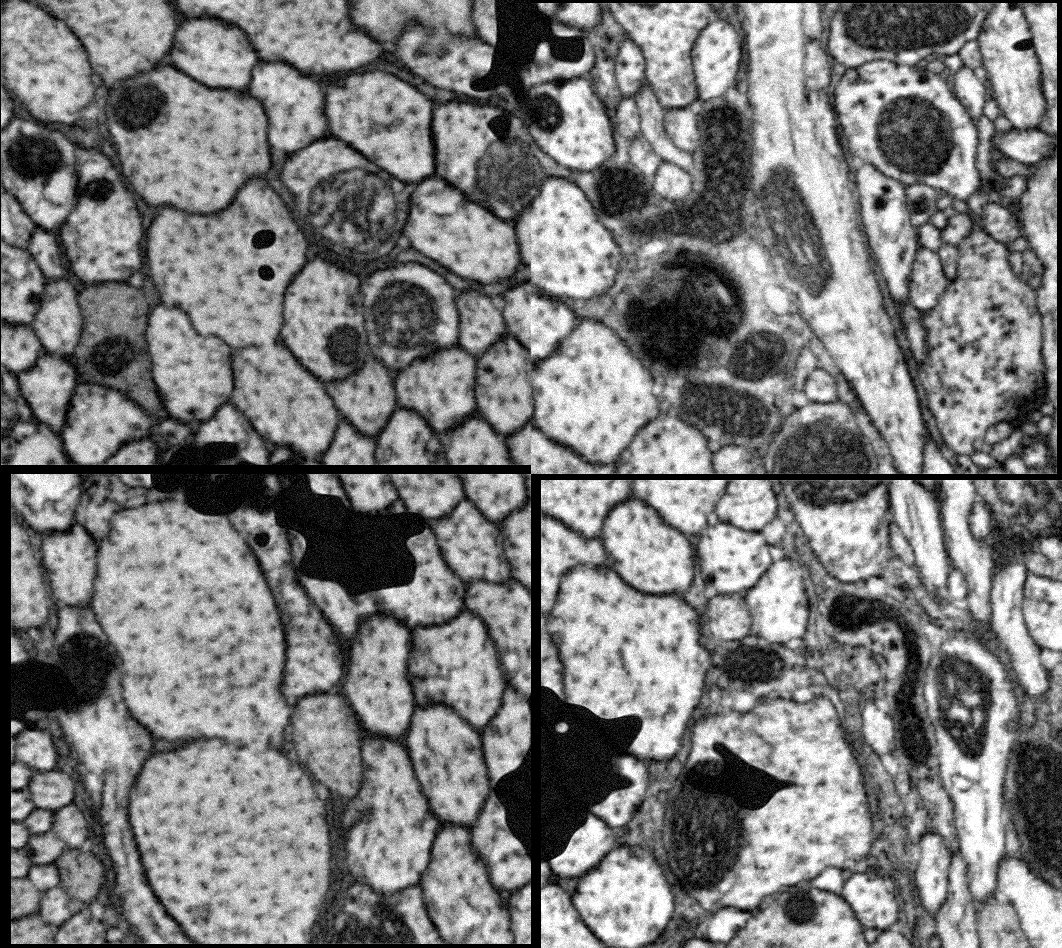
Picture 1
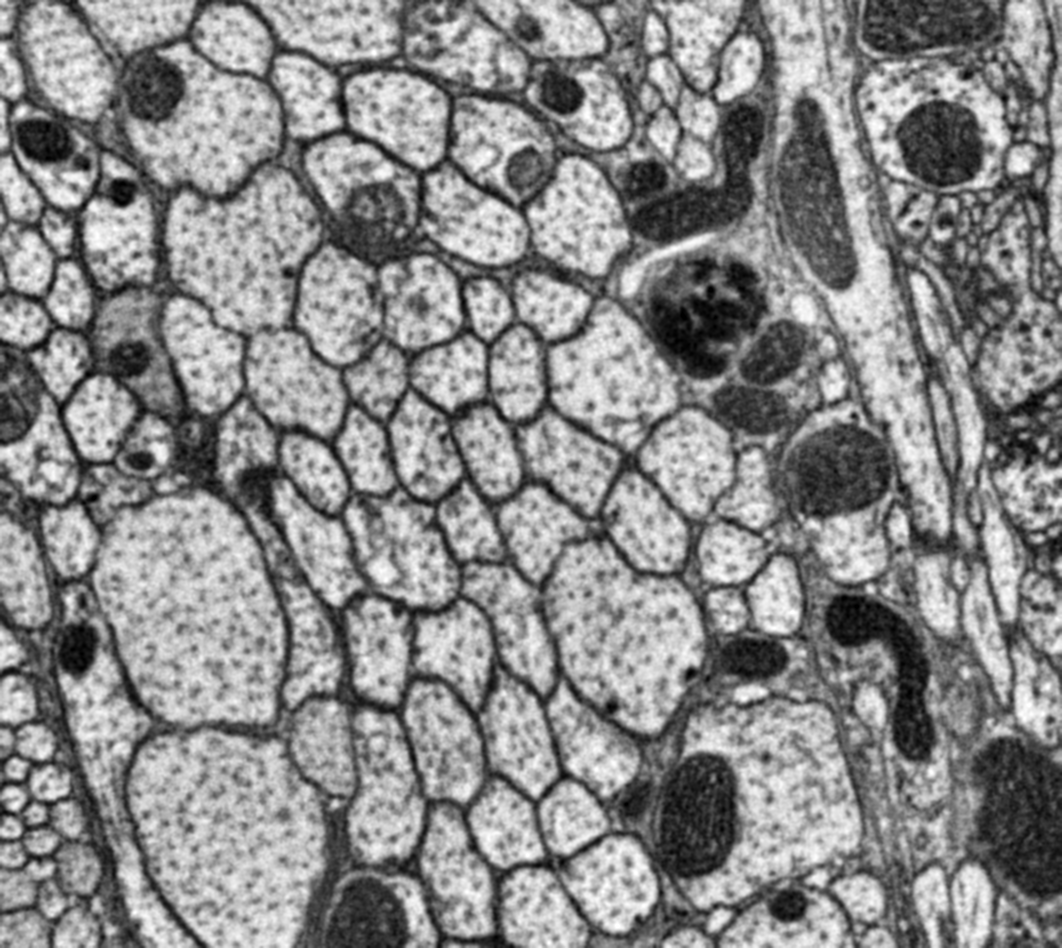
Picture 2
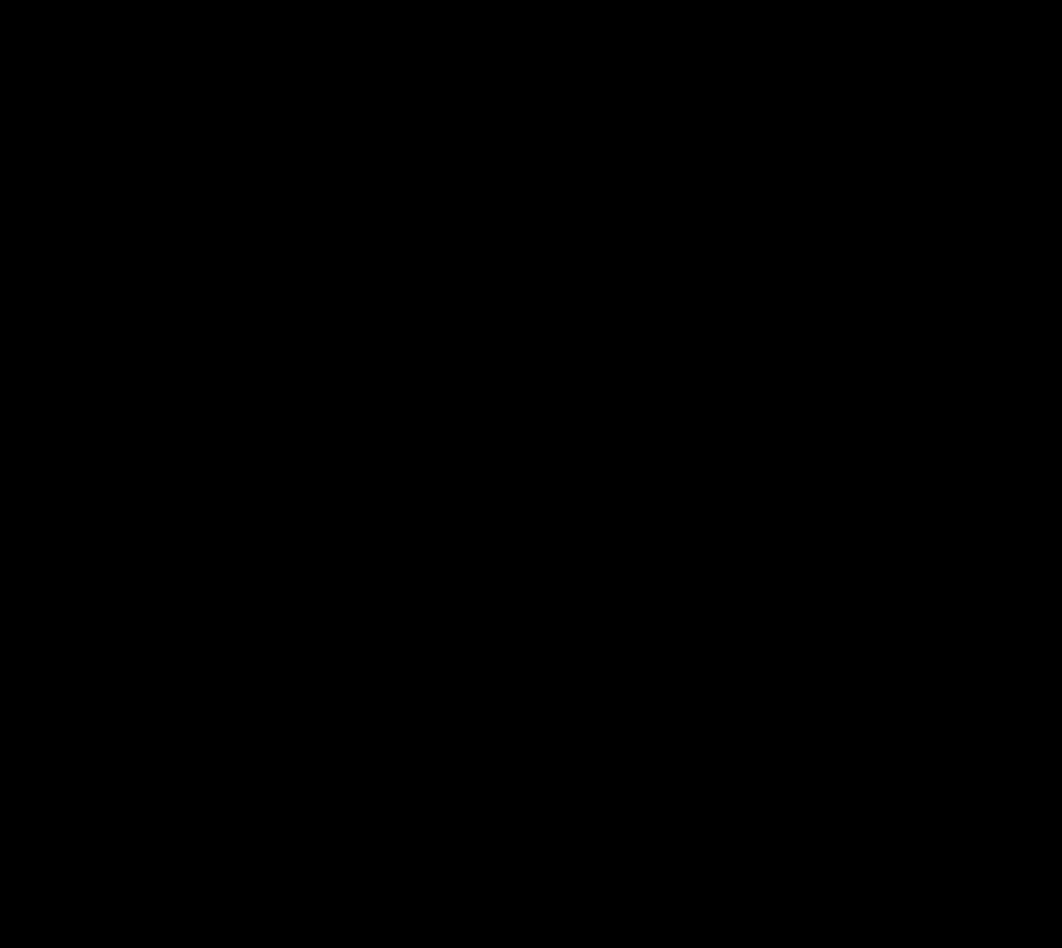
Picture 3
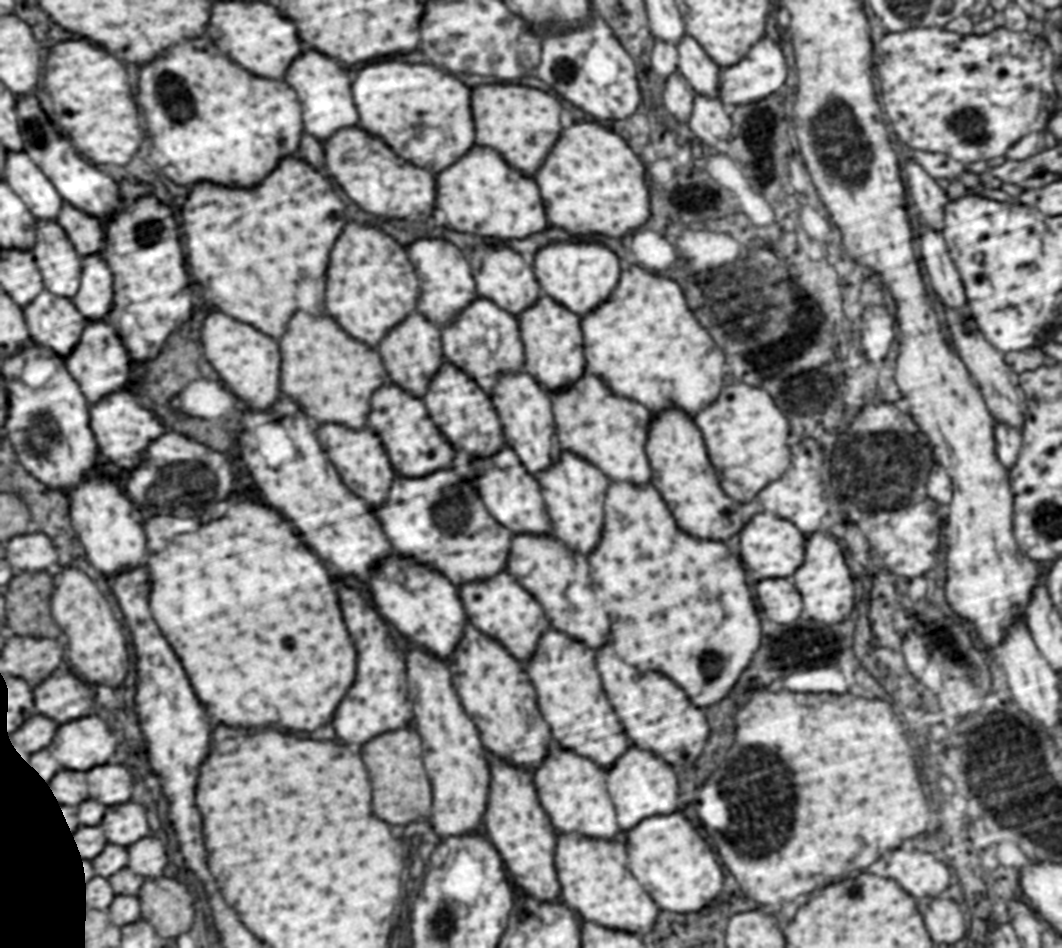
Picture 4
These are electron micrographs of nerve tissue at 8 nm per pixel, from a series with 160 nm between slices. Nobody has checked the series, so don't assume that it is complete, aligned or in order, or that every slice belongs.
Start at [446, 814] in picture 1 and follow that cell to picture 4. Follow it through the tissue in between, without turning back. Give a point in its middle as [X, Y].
[495, 692]

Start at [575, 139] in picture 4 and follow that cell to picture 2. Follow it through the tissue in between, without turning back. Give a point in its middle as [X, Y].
[579, 224]

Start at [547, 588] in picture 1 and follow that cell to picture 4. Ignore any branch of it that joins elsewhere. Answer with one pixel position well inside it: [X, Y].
[573, 492]

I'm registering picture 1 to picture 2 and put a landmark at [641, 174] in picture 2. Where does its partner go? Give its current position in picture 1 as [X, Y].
[617, 176]

